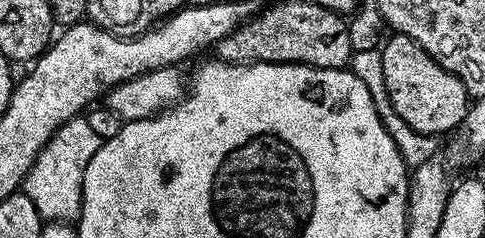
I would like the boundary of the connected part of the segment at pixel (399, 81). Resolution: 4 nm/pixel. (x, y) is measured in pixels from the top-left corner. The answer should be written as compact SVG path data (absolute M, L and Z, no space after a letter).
M397 33L389 37L391 39L381 44L380 50L384 61L384 85L388 89L392 109L396 109L396 113L400 113L412 129L425 135L442 137L445 131L461 128L468 110L466 86L455 77L454 72L445 71L431 55L424 53L416 41Z

